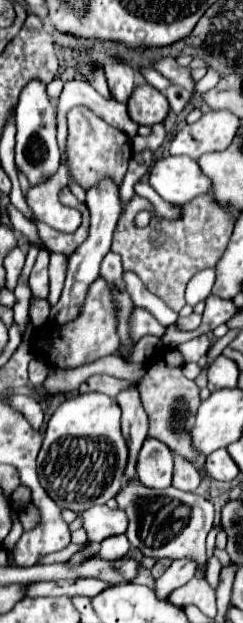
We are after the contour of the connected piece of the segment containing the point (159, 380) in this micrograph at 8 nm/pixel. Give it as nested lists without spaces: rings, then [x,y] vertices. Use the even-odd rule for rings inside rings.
[[[161,350],[157,356],[151,358],[145,378],[139,382],[141,404],[149,416],[149,436],[165,442],[173,452],[189,458],[199,468],[199,474],[205,478],[203,462],[205,458],[197,458],[193,454],[193,446],[189,446],[189,426],[193,426],[193,414],[199,406],[199,388],[193,380],[183,376],[183,358],[175,350]]]

